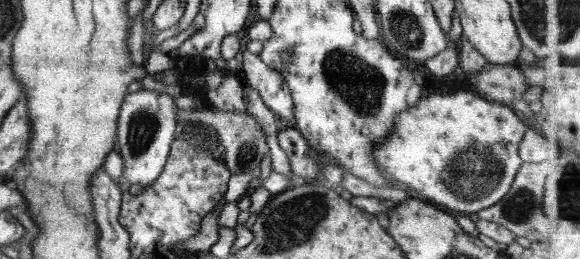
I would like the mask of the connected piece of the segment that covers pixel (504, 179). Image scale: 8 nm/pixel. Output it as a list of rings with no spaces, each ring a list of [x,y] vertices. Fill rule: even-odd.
[[[471,89],[456,91],[448,95],[425,95],[421,97],[417,105],[412,106],[397,116],[393,125],[392,131],[387,133],[385,140],[381,140],[381,144],[377,144],[377,146],[373,144],[371,153],[373,153],[373,160],[378,163],[378,169],[385,172],[392,179],[393,183],[397,183],[398,186],[404,189],[409,187],[409,189],[415,189],[415,191],[421,193],[425,197],[425,201],[439,203],[439,205],[444,205],[447,209],[457,211],[461,215],[475,217],[477,213],[489,209],[489,207],[494,206],[504,195],[507,195],[516,173],[519,171],[523,162],[518,155],[518,145],[521,144],[521,140],[523,140],[528,128],[524,120],[514,113],[510,105],[489,101]]]

